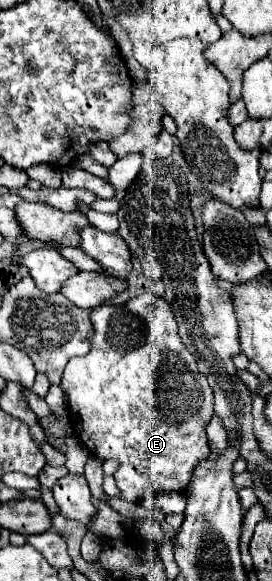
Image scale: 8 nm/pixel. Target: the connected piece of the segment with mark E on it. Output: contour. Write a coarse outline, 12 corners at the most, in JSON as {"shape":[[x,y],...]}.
{"shape":[[168,302],[96,306],[62,376],[120,498],[184,492],[212,388]]}

